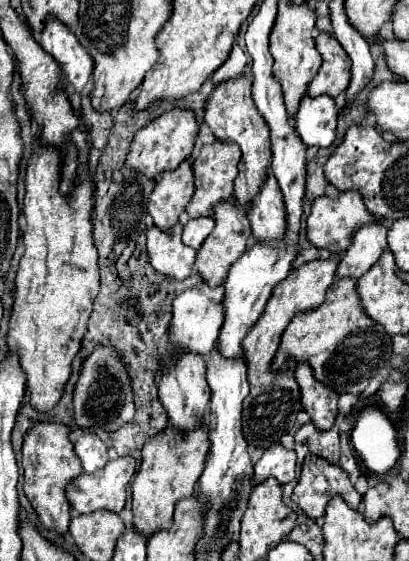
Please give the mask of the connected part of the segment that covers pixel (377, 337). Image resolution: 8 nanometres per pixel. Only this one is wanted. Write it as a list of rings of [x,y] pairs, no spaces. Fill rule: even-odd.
[[[336,279],[326,291],[322,305],[308,313],[300,313],[282,333],[272,371],[282,371],[284,363],[308,363],[316,381],[328,385],[336,393],[362,393],[378,371],[386,367],[392,357],[390,335],[368,315],[360,305],[354,279]]]

